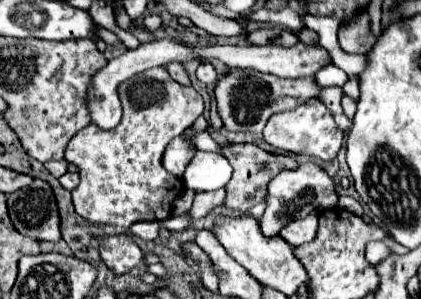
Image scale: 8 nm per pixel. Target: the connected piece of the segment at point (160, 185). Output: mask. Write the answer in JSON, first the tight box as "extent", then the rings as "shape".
{"extent":[66,67,204,229],"shape":[[[152,67],[138,73],[118,85],[122,101],[122,121],[114,129],[100,129],[98,125],[86,125],[80,129],[66,147],[66,161],[80,169],[80,185],[72,191],[72,203],[76,213],[90,223],[106,223],[118,229],[128,229],[136,221],[164,221],[172,215],[174,199],[184,193],[184,181],[168,173],[162,165],[166,145],[180,133],[184,133],[204,111],[202,97],[196,89],[176,83],[164,67]]]}

